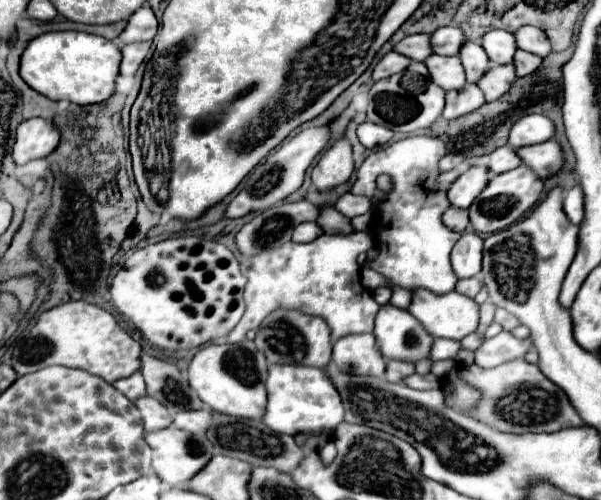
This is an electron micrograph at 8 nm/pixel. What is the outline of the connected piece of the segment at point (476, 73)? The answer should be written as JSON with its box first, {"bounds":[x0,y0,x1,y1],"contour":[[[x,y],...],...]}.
{"bounds":[460,41,490,83],"contour":[[[468,41],[462,47],[460,59],[462,59],[462,65],[466,69],[468,83],[476,83],[482,77],[482,73],[486,73],[486,69],[490,67],[490,59],[486,57],[486,51],[482,49],[482,45],[472,43],[472,41]]]}

